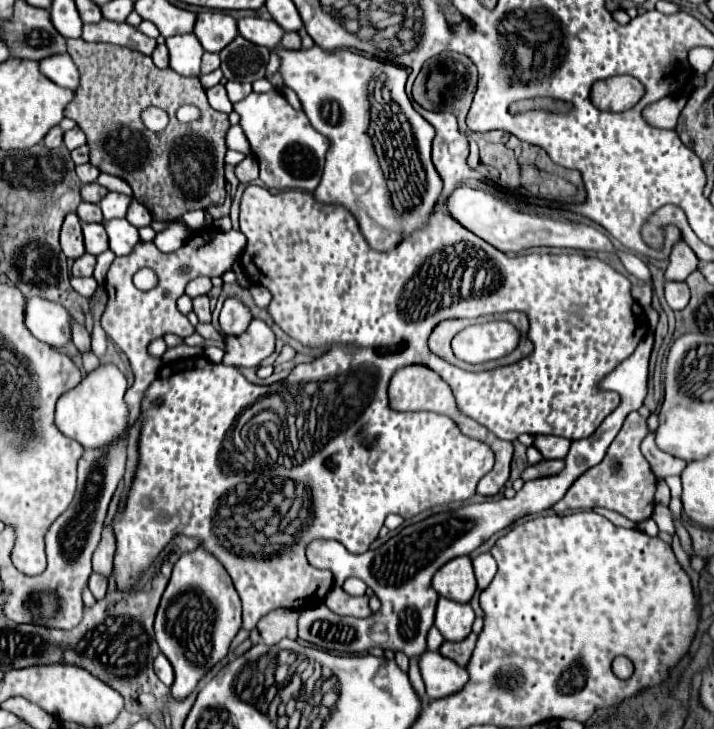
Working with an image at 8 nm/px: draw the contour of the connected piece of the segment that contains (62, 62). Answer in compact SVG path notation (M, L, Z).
M68 53L50 55L42 61L38 61L38 67L40 67L42 75L46 75L50 81L54 81L60 87L66 87L66 89L74 91L80 83L78 69L76 69L76 65L74 65L74 61L70 59Z

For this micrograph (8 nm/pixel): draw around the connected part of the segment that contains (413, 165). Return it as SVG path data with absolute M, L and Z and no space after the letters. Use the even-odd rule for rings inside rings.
M314 45L312 49L298 49L298 51L276 47L274 51L280 57L278 71L284 79L284 85L296 91L296 95L302 103L302 111L310 119L312 127L316 131L320 131L330 143L320 185L312 193L314 199L324 205L346 207L356 217L366 243L370 243L370 247L374 251L384 253L384 251L394 249L398 243L402 243L404 237L412 235L414 231L418 231L426 225L426 221L434 209L434 203L438 201L438 197L442 193L442 179L436 173L432 159L430 159L434 127L430 127L430 123L426 123L426 119L414 111L408 95L404 93L404 85L406 85L406 77L408 77L406 69L402 69L398 65L382 63L378 59L364 57L360 53L352 53L350 49L324 51ZM376 71L384 71L388 75L390 93L392 93L392 99L396 101L398 109L386 109L386 119L376 119L376 121L370 119L370 123L368 123L366 87Z

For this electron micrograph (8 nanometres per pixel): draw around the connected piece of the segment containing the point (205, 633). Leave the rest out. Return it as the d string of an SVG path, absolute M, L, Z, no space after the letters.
M204 547L184 553L174 565L154 621L158 647L172 663L176 673L176 679L170 687L174 699L186 699L196 689L200 679L228 655L230 643L240 627L240 597L222 563Z

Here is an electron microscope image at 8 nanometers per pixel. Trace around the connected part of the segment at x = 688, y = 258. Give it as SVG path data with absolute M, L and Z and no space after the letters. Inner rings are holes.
M678 241L672 249L670 255L670 263L666 267L666 279L668 281L684 281L690 273L694 273L698 269L698 257L694 255L694 251L682 241Z

